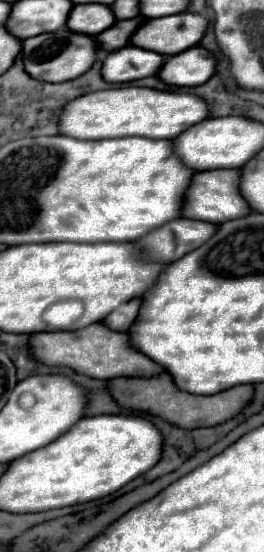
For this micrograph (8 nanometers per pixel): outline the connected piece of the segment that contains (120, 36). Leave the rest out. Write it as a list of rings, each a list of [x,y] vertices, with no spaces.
[[[142,17],[136,19],[128,19],[128,21],[116,21],[114,27],[98,33],[98,43],[102,43],[102,51],[116,51],[128,45],[130,35],[134,33],[134,29],[142,23]]]

